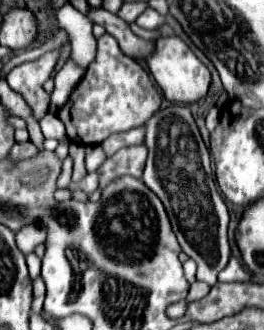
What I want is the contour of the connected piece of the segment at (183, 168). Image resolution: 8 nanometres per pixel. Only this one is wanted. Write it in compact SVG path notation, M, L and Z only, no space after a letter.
M169 105L145 121L145 145L149 149L143 183L161 199L171 219L181 249L197 263L197 279L209 287L217 283L217 273L231 257L227 225L229 213L217 193L209 151L201 139L195 119L187 105Z

